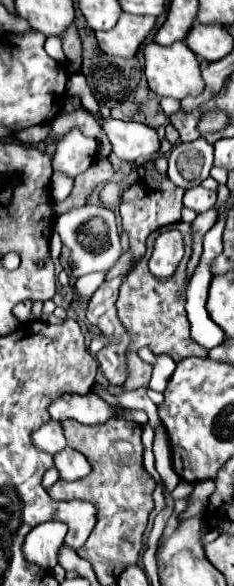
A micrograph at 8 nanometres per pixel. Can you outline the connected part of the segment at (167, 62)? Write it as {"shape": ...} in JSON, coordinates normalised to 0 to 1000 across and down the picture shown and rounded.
{"shape":[[[765,68],[731,78],[679,78],[671,72],[645,72],[611,82],[620,92],[620,130],[637,140],[637,150],[679,164],[731,164],[756,171],[782,171],[799,160],[842,160],[868,154],[868,133],[850,119],[842,96],[808,85],[808,78]]]}

